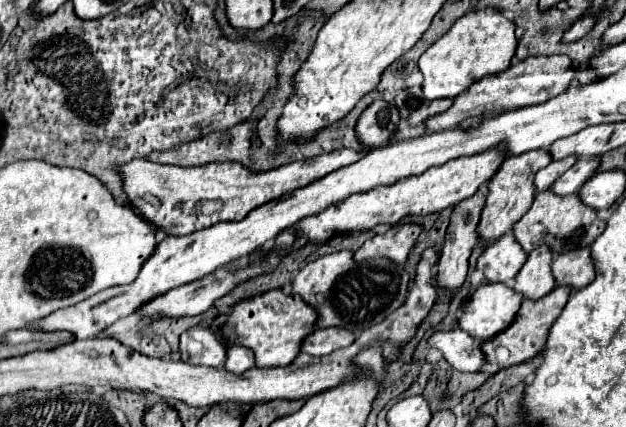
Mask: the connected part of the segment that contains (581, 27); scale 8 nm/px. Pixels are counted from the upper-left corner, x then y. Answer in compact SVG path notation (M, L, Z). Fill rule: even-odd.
M585 16L585 18L581 18L579 22L575 22L575 24L571 26L571 30L565 32L565 38L563 38L563 40L565 40L565 42L573 42L573 40L585 36L585 34L593 28L593 24L595 24L595 18L593 18L593 16Z

